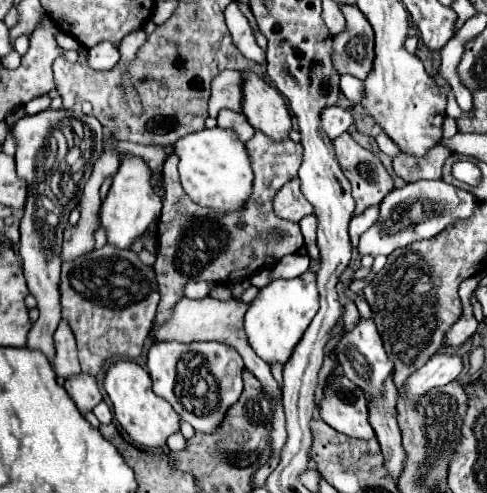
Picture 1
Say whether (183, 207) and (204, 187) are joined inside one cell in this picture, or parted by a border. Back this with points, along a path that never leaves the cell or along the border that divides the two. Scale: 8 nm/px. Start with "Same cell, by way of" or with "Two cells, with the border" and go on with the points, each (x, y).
Two cells, with the border (178, 158), (181, 186), (185, 194), (195, 204), (210, 208), (222, 215), (236, 212)

